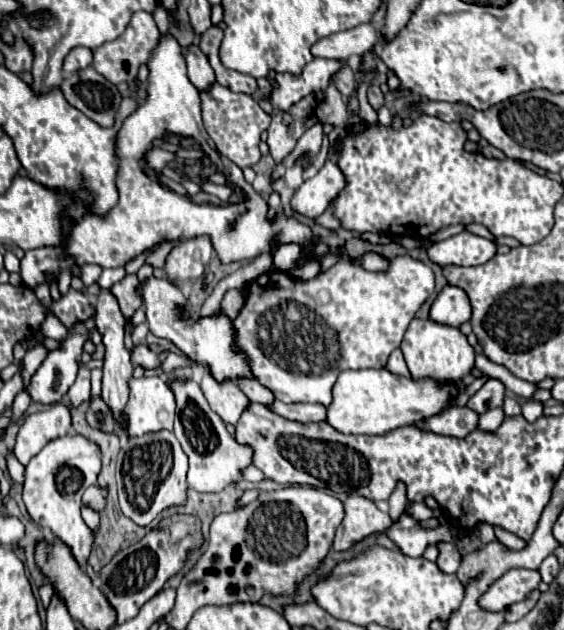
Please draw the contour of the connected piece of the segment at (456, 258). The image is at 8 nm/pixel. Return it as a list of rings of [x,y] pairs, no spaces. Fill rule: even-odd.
[[[467,230],[447,240],[435,242],[431,246],[427,244],[427,240],[423,240],[421,248],[425,248],[429,258],[439,266],[449,266],[449,264],[477,266],[477,264],[485,264],[487,260],[491,260],[497,252],[497,246],[493,240],[475,236]]]

